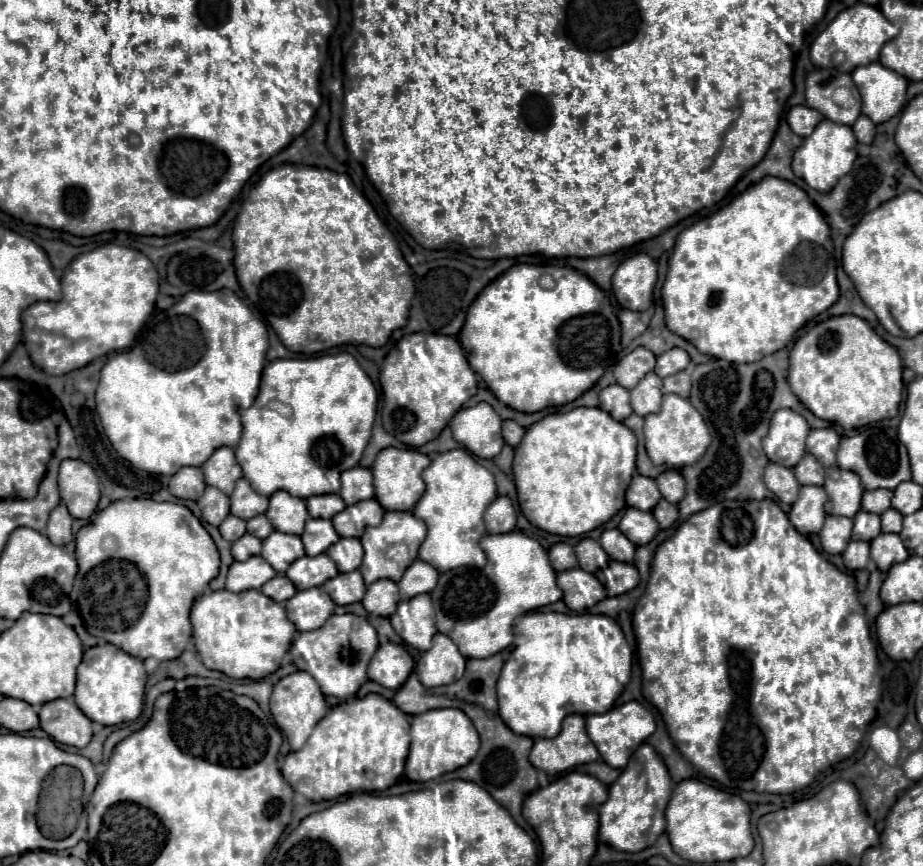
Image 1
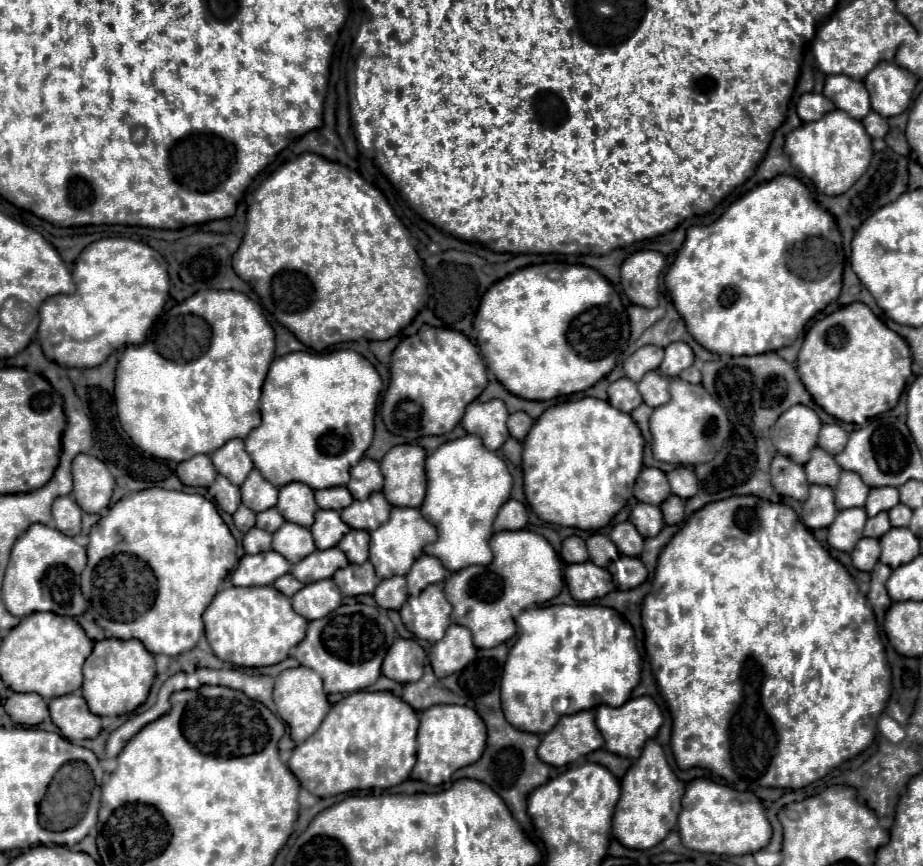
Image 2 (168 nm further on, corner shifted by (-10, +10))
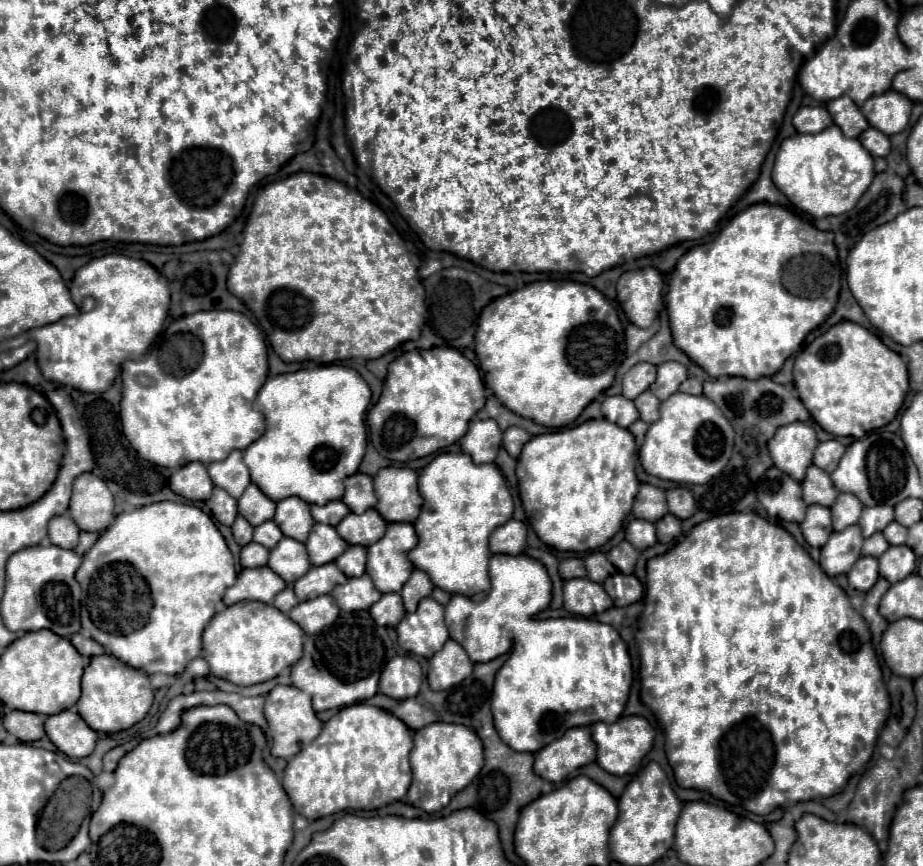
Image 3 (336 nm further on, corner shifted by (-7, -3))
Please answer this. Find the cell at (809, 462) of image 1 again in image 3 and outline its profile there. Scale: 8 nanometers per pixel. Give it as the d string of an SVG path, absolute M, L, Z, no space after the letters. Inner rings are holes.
M815 465L809 467L801 487L803 487L803 499L807 505L831 507L839 495L839 491L833 487L833 481L829 479L829 473L821 471Z

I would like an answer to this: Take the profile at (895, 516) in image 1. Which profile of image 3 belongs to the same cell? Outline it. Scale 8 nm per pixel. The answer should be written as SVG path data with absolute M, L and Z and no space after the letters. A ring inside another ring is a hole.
M897 521L889 523L885 529L883 529L883 535L887 539L889 545L905 545L905 539L907 539L907 529L903 525L899 525Z

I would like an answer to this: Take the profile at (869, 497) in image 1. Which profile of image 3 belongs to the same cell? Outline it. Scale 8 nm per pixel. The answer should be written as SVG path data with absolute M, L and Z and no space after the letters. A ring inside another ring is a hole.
M877 505L877 507L863 507L859 527L865 537L883 531L889 523L893 521L893 507L887 505Z

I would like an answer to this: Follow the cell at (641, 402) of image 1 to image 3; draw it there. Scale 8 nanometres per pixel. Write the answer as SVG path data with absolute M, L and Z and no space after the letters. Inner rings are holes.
M645 391L635 399L635 405L645 423L655 423L659 419L659 403L661 401L651 391Z

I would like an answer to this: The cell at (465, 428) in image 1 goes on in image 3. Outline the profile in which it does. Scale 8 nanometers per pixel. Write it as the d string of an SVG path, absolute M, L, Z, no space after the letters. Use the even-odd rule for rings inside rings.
M473 419L467 435L461 439L461 451L475 463L493 463L501 447L501 431L493 419Z

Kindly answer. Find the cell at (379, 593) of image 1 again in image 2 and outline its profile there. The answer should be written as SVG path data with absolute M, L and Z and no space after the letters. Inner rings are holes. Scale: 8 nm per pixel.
M386 578L374 590L374 600L380 608L386 610L400 610L402 602L406 602L406 578Z

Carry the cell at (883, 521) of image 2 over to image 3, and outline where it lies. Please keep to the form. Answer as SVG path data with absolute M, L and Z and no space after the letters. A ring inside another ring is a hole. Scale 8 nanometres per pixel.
M875 533L875 535L865 539L865 543L863 543L863 555L879 557L879 555L883 555L887 551L887 547L889 547L889 543L885 541L883 533Z

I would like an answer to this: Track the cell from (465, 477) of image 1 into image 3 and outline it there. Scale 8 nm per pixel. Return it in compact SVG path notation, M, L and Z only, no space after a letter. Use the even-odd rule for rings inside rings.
M439 453L419 475L419 491L425 499L421 507L421 515L415 521L415 531L419 543L413 551L409 551L409 561L425 571L433 585L447 593L461 593L473 599L483 599L489 591L489 535L507 523L513 515L513 499L505 485L501 471L493 463L475 465L465 453Z

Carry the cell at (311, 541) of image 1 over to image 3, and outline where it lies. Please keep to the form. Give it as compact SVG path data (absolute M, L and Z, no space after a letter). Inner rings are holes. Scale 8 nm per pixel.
M315 523L305 547L307 547L311 563L321 565L321 563L335 561L337 555L341 555L341 551L347 549L347 543L337 535L335 527Z

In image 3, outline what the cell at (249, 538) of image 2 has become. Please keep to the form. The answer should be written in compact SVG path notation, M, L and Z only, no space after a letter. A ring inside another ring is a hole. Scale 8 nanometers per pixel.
M249 543L241 549L241 565L243 567L263 567L267 565L269 551L259 543Z

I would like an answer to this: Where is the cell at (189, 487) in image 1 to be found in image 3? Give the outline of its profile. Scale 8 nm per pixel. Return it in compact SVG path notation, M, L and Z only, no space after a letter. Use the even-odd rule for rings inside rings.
M187 463L185 467L173 471L169 487L173 493L191 501L207 501L213 491L213 483L203 463Z

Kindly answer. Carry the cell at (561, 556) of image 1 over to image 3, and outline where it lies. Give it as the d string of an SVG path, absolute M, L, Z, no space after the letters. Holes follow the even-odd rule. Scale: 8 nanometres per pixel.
M569 557L559 563L559 575L567 581L567 579L575 579L575 577L587 577L587 571L585 571L585 565L581 559Z

